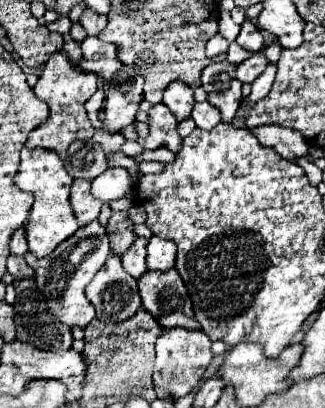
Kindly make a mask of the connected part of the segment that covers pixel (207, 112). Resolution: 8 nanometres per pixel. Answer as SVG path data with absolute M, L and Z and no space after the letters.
M207 101L195 103L191 117L197 123L197 127L201 127L201 129L213 129L215 125L221 123L221 113L217 109L213 109L213 105L209 105Z

